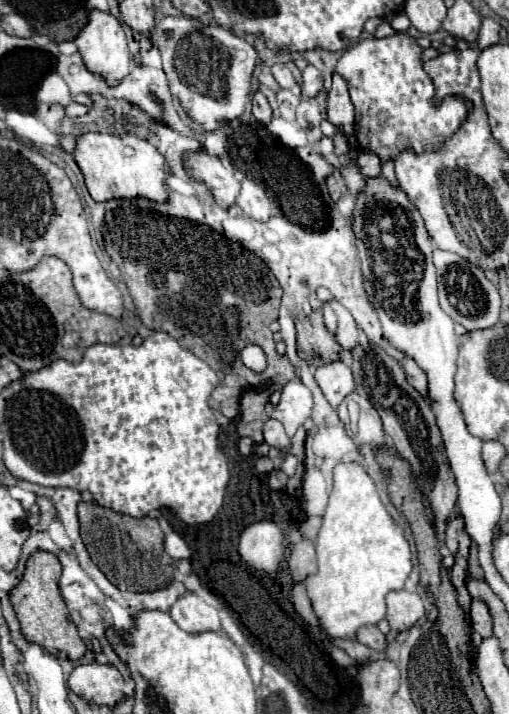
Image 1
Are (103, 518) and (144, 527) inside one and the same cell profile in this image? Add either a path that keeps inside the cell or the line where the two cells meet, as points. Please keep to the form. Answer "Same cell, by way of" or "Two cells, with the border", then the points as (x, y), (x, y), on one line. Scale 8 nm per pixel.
Same cell, by way of (142, 529)

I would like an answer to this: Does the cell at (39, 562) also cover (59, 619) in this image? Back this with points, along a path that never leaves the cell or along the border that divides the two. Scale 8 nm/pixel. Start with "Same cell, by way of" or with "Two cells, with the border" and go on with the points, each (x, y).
Same cell, by way of (37, 598)

